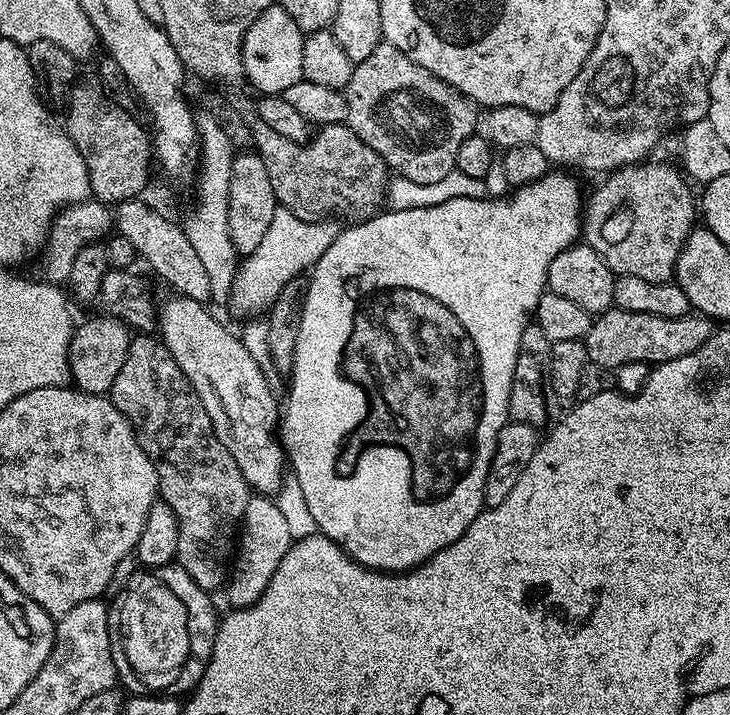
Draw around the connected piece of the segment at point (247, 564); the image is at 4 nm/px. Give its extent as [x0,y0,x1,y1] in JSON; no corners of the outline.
[226,494,293,609]

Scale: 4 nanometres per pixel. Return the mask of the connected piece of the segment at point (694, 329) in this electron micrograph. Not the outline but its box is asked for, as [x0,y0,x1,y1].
[583,306,713,370]

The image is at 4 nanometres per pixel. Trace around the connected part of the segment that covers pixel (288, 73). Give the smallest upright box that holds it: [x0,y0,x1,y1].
[240,2,305,96]

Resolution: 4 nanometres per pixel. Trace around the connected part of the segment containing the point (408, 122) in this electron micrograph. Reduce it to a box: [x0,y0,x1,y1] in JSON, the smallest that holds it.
[343,42,478,184]

